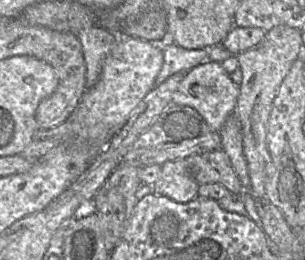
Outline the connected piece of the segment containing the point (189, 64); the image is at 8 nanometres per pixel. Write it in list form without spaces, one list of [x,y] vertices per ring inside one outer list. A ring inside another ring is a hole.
[[[165,41],[161,46],[163,65],[156,77],[155,86],[176,73],[188,72],[201,63],[211,61],[208,58],[208,49],[188,50],[169,41]]]

